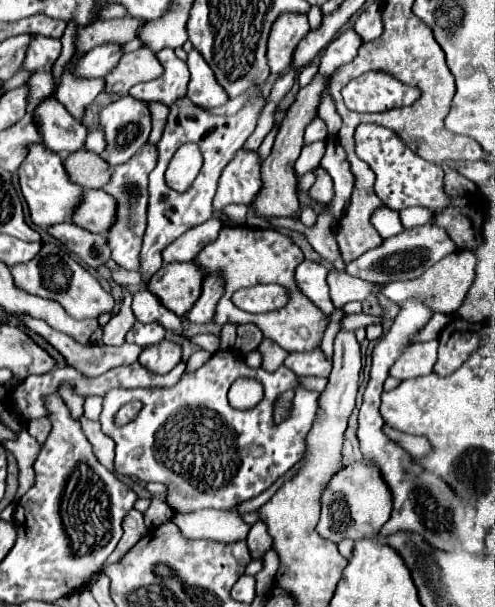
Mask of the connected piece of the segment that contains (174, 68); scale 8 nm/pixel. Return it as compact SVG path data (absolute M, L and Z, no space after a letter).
M173 49L159 51L157 59L161 61L163 75L153 81L131 87L129 95L141 101L161 101L165 105L173 105L177 99L185 97L187 83L189 83L187 65L173 53Z

